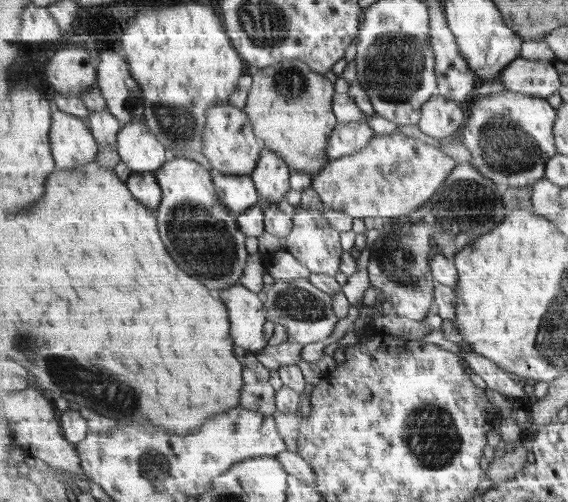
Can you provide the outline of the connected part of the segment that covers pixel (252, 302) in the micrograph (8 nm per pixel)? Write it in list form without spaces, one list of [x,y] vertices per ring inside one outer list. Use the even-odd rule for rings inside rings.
[[[235,284],[217,293],[225,305],[231,321],[231,335],[236,345],[255,353],[267,346],[263,325],[268,322],[263,296],[246,286]]]

